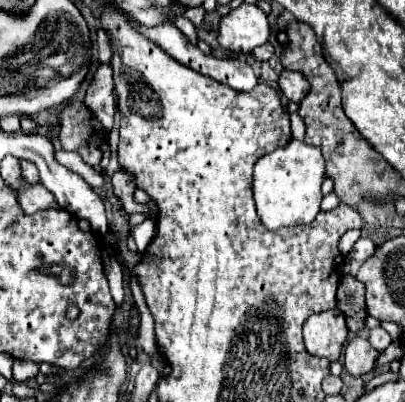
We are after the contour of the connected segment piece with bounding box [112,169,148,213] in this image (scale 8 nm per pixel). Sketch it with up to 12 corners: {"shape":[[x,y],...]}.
{"shape":[[122,169],[114,173],[112,187],[126,213],[148,213],[134,201],[134,179]]}

